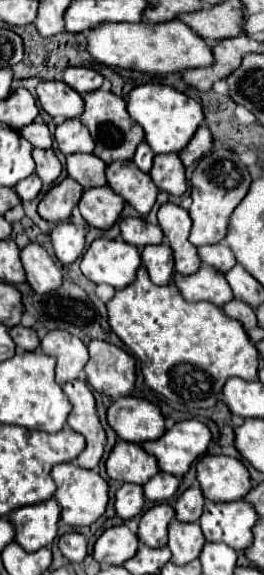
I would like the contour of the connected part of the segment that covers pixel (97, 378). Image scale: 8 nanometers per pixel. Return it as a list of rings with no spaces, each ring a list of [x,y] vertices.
[[[91,340],[85,374],[97,392],[111,398],[127,396],[135,384],[135,358],[105,340]]]

